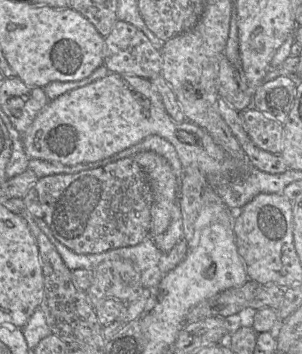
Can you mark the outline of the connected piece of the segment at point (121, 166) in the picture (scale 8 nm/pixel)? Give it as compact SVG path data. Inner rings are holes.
M132 157L79 173L44 176L22 200L24 210L34 218L43 219L54 237L77 254L97 254L135 246L151 237L152 188L146 172Z

